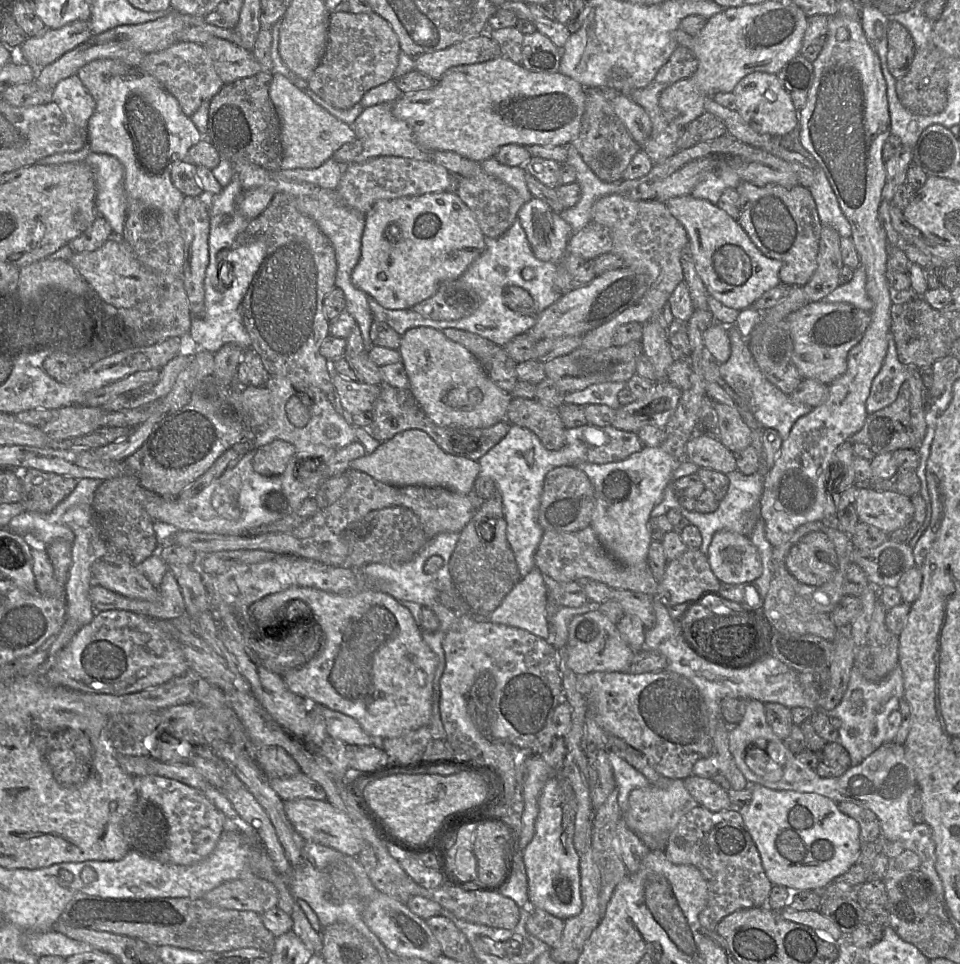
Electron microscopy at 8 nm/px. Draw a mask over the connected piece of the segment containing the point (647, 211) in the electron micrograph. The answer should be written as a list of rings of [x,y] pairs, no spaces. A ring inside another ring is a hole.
[[[618,193],[600,197],[592,206],[591,221],[606,227],[612,238],[612,252],[618,254],[626,266],[648,277],[648,289],[643,296],[653,308],[651,319],[662,321],[663,307],[677,285],[684,280],[681,255],[688,246],[684,226],[670,213],[666,203],[657,200],[632,200]]]

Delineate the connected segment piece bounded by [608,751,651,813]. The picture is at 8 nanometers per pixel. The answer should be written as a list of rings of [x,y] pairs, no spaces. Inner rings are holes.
[[[608,751],[615,786],[618,788],[618,805],[622,813],[628,809],[628,798],[632,790],[651,785],[649,780],[627,761]]]

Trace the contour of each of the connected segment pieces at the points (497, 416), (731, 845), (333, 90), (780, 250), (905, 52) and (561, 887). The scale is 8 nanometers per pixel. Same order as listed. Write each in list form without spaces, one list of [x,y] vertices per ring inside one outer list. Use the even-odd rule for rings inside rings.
[[[416,327],[407,330],[401,336],[401,343],[398,349],[402,362],[404,364],[409,382],[410,382],[410,391],[413,396],[417,400],[418,404],[424,411],[424,413],[428,416],[430,420],[432,420],[436,425],[441,427],[462,427],[462,428],[488,428],[493,426],[494,424],[505,420],[507,414],[508,405],[512,401],[512,396],[510,393],[500,389],[486,374],[484,369],[482,368],[479,361],[476,357],[469,352],[464,346],[459,343],[456,343],[450,339],[448,339],[442,331],[439,331],[435,328],[430,327]]]
[[[697,805],[680,819],[664,851],[672,863],[692,865],[701,872],[707,885],[707,903],[699,914],[700,924],[704,928],[715,931],[718,923],[729,914],[740,909],[767,905],[773,884],[765,873],[759,851],[744,824],[741,811],[725,809],[713,812]]]
[[[374,11],[358,14],[332,12],[325,53],[307,80],[309,89],[333,107],[349,109],[370,89],[393,78],[400,51],[398,38],[390,24]]]
[[[743,181],[735,190],[739,196],[740,226],[766,257],[783,263],[778,274],[782,284],[803,287],[809,282],[817,267],[822,228],[809,189],[801,184],[785,188],[775,184],[756,186]]]
[[[889,21],[886,29],[887,66],[890,74],[900,79],[908,72],[915,53],[909,31],[896,21]]]
[[[559,775],[550,778],[543,787],[538,805],[535,833],[523,851],[529,903],[566,920],[582,910],[580,855],[574,846],[575,799],[569,783]]]

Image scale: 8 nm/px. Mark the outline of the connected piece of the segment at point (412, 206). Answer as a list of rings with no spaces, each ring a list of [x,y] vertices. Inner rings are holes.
[[[455,193],[380,200],[365,215],[361,255],[351,281],[386,309],[411,309],[434,295],[442,282],[458,279],[484,250],[485,235]]]

